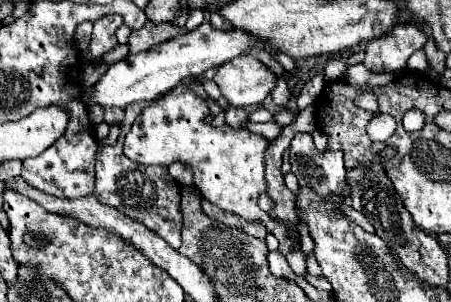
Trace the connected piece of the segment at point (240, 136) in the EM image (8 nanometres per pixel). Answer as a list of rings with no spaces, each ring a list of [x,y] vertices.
[[[177,86],[175,90],[167,92],[163,98],[151,102],[141,110],[125,136],[125,154],[135,162],[153,166],[169,166],[173,162],[187,164],[193,170],[195,186],[211,204],[219,206],[221,210],[235,212],[247,220],[261,220],[267,226],[267,232],[277,236],[279,252],[285,254],[289,250],[287,228],[283,228],[283,224],[277,224],[277,220],[269,220],[269,214],[259,210],[257,206],[259,190],[265,190],[263,152],[267,148],[267,142],[261,134],[235,130],[227,124],[215,128],[205,122],[207,116],[207,102],[193,94],[191,88]]]

